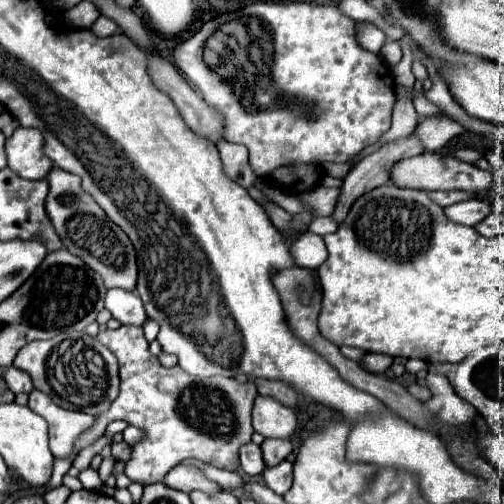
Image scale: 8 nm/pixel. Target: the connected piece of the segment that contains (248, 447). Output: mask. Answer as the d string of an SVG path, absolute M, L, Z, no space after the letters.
M245 443L239 449L239 459L241 459L241 469L247 475L259 475L265 469L265 463L261 457L261 447L255 443Z

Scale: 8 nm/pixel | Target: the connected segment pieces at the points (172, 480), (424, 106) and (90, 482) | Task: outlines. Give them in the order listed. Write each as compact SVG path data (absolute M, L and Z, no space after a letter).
M177 465L177 467L173 467L165 475L165 479L161 483L167 485L167 487L171 487L171 489L185 491L185 493L191 493L195 489L205 491L205 493L217 493L217 491L221 491L221 487L217 483L209 481L197 467L189 467L189 465Z
M416 96L413 103L419 116L432 116L442 113L437 106L429 102L424 96Z
M91 467L85 469L85 471L81 471L81 473L79 473L79 479L81 479L81 483L83 483L83 487L85 487L87 491L99 491L99 489L103 487L97 471L93 471Z

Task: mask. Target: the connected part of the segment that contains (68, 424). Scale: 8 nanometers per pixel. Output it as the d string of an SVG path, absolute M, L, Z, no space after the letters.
M37 389L29 395L29 407L49 423L49 447L59 459L67 459L73 453L75 441L97 419L81 411L65 411Z

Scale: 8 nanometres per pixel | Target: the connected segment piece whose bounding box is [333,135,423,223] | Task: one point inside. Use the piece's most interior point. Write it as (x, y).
(370, 172)

